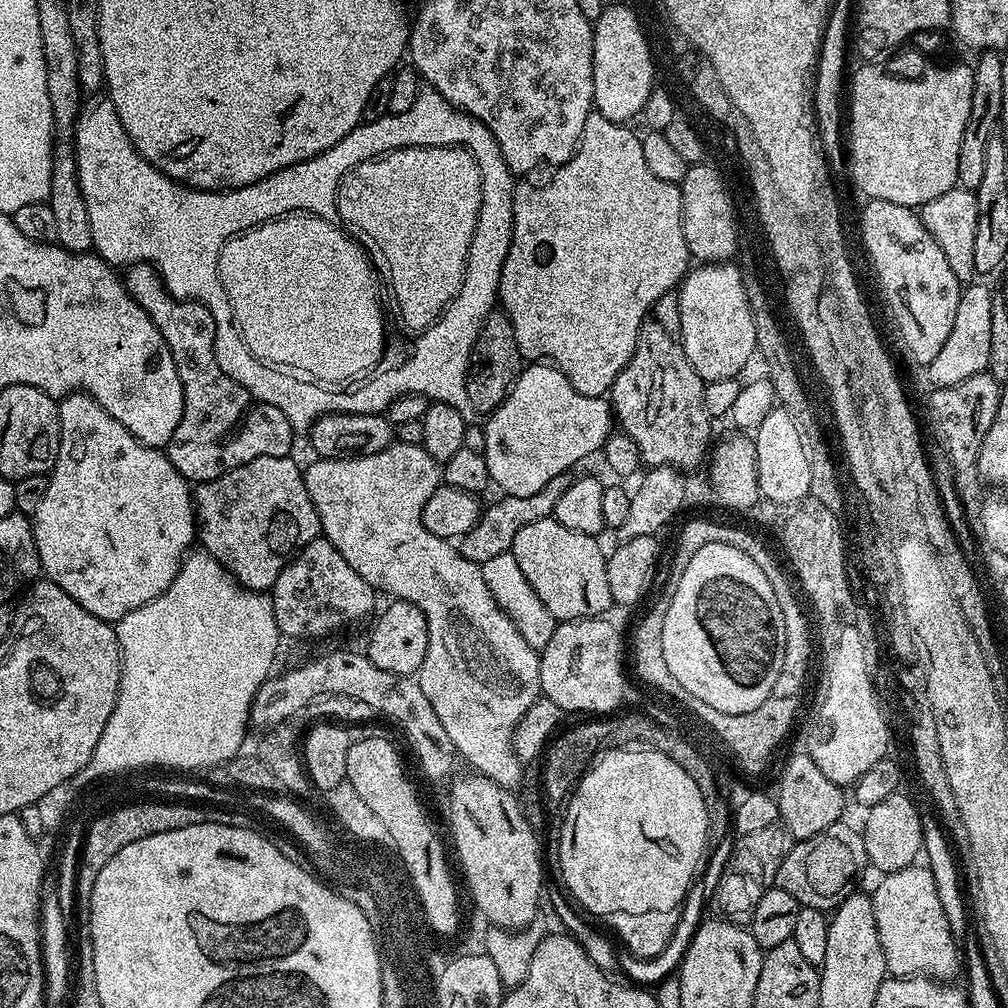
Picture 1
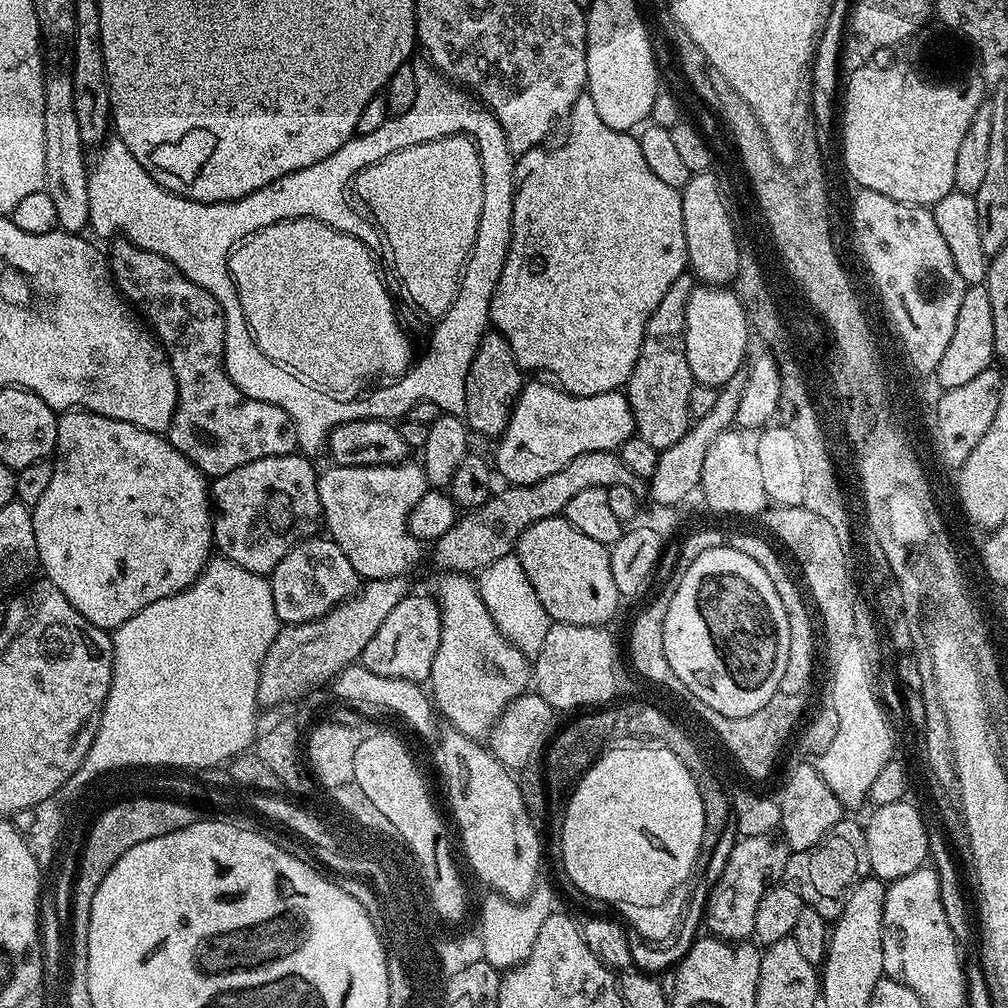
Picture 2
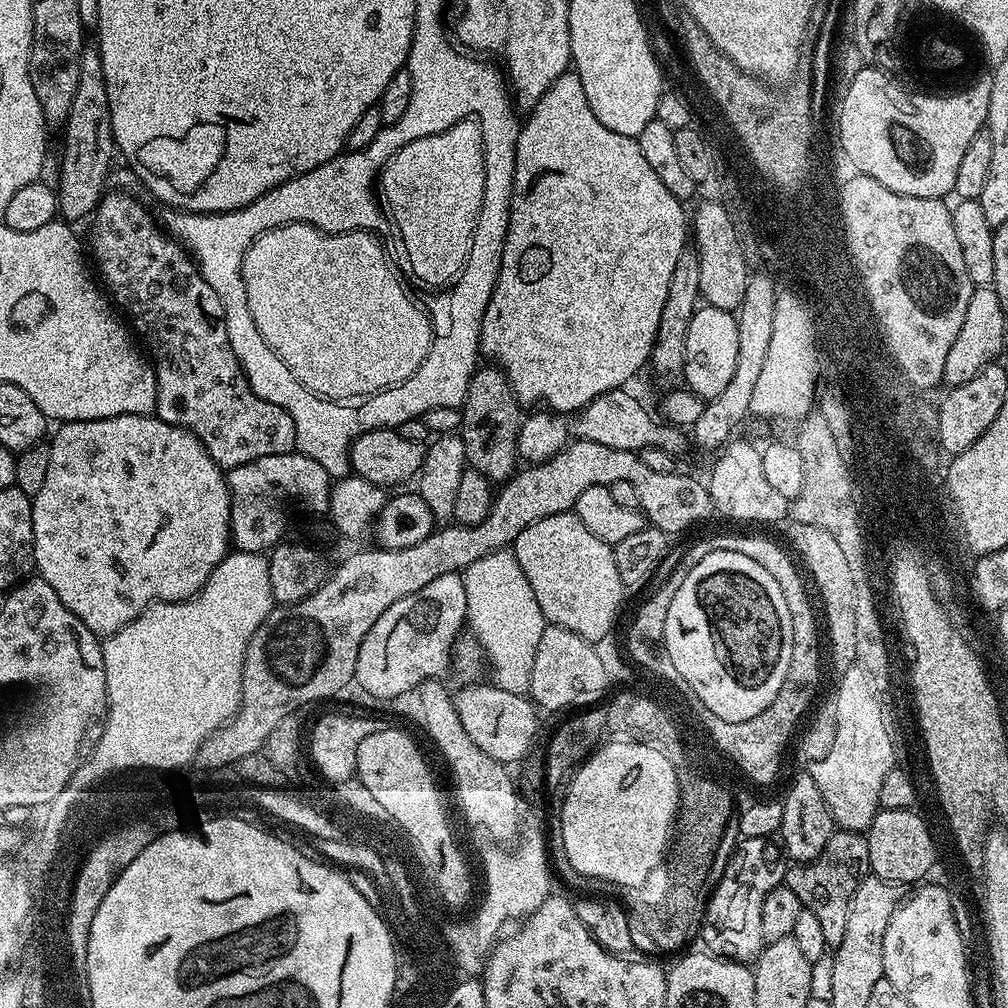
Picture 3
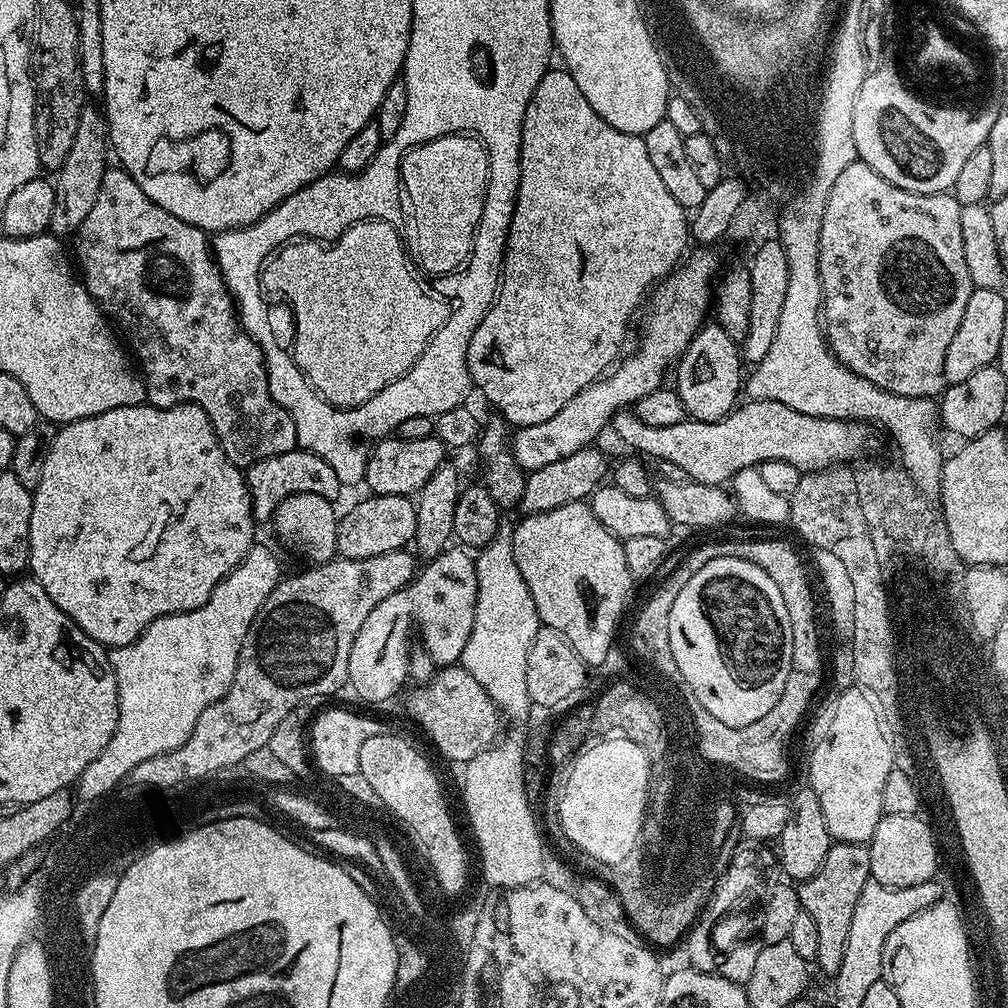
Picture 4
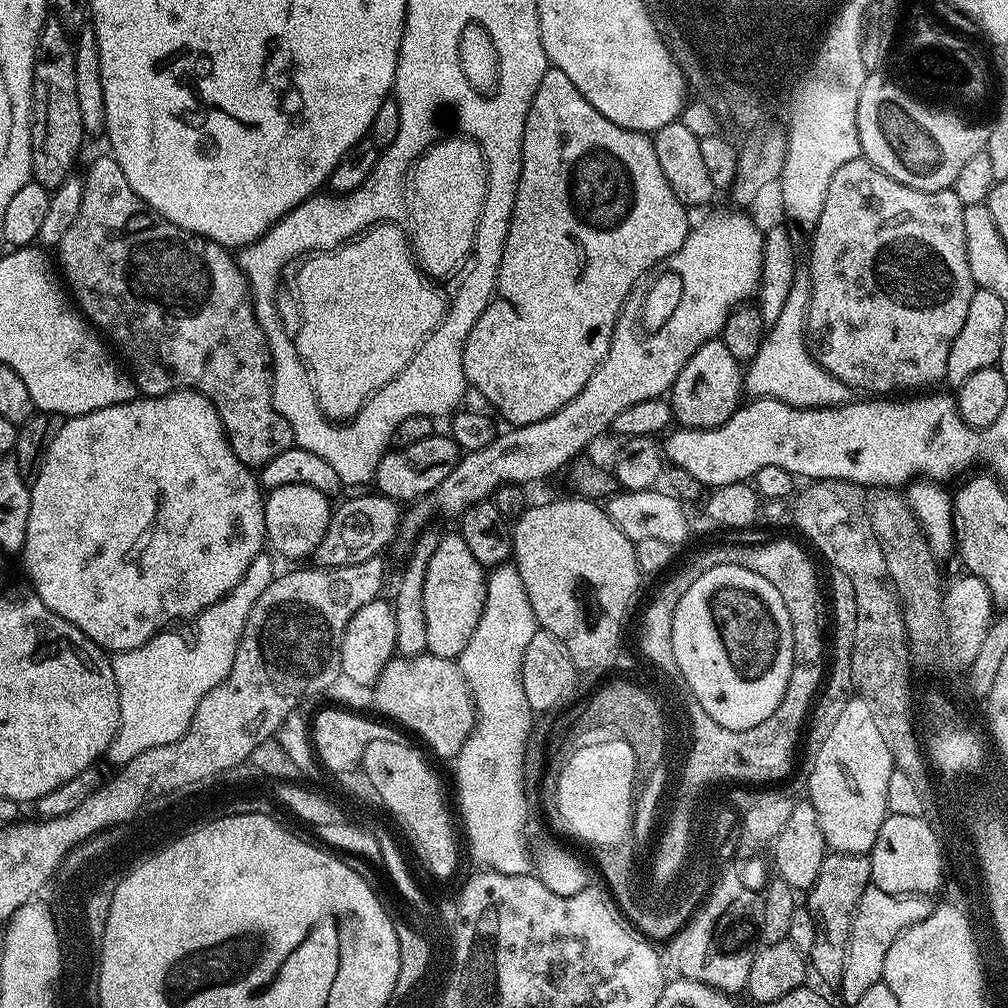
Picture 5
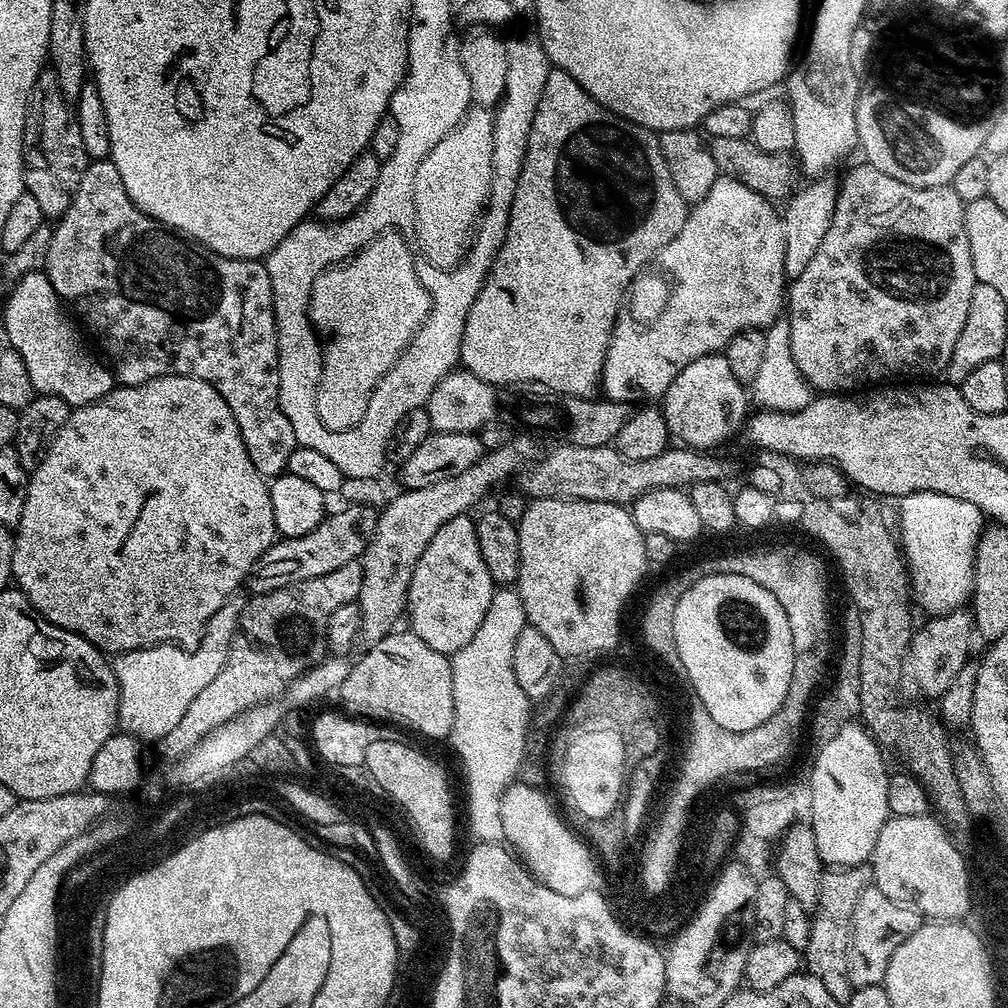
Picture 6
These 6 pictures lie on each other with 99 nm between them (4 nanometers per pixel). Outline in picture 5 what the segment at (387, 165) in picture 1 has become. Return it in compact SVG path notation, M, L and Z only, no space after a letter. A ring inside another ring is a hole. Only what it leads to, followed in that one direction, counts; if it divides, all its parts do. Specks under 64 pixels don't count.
M444 138L433 144L416 161L410 173L410 235L421 269L432 278L450 275L469 259L474 238L481 231L480 215L485 215L488 203L486 190L490 186L488 164L479 144L471 138L448 139L452 138Z

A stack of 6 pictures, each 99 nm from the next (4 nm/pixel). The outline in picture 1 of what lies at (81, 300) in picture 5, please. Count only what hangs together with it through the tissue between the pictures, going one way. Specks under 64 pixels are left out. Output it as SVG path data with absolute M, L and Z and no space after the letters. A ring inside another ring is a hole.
M133 264L125 272L128 273L123 273L122 276L124 287L142 306L142 310L146 310L154 326L158 326L158 334L166 338L166 346L170 346L170 354L174 358L174 366L182 382L182 418L178 422L178 430L174 430L174 438L170 438L166 446L166 455L178 470L178 474L182 474L190 482L203 482L218 478L246 462L254 462L254 458L292 456L294 433L286 414L282 414L278 406L255 400L222 370L216 357L216 323L208 307L199 304L197 300L179 300L178 297L170 295L160 273L151 264Z

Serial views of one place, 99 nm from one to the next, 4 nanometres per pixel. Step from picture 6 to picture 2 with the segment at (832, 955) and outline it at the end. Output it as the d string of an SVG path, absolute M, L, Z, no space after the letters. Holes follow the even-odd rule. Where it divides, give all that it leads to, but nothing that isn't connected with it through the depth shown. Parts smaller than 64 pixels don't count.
M841 818L824 835L822 842L818 842L810 850L802 850L801 852L789 851L788 861L784 867L782 877L783 883L800 895L806 908L818 910L818 914L822 914L822 918L829 922L835 922L840 917L842 910L846 906L846 902L850 898L850 894L854 890L854 886L858 886L858 882L869 879L872 870L870 866L870 854L866 850L864 824L861 821L848 819Z

